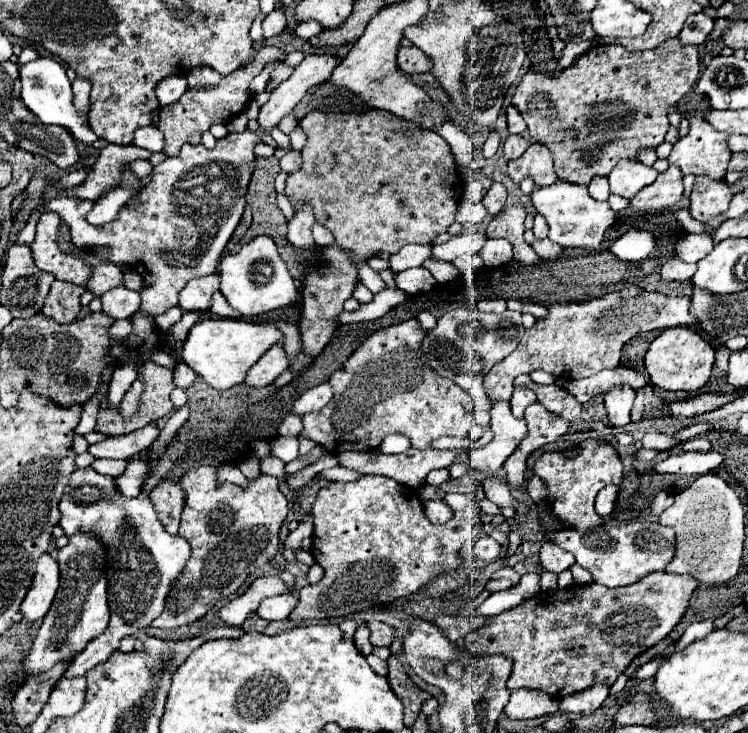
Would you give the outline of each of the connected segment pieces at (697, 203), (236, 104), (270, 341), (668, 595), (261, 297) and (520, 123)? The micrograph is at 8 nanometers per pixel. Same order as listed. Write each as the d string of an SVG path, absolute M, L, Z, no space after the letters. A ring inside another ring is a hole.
M696 176L694 190L690 194L690 216L708 222L728 210L732 192L726 182L722 180L710 180L706 176Z
M262 46L256 52L256 58L232 74L224 76L218 84L214 86L202 86L202 88L188 88L178 102L172 106L162 106L158 114L158 124L156 128L164 134L164 148L162 152L166 156L176 156L184 144L200 144L202 134L210 130L212 124L228 124L234 116L238 116L250 102L248 96L248 86L254 80L262 68L270 62L284 60L286 54L280 48L274 46Z
M208 318L190 330L184 348L182 360L202 376L212 388L228 390L240 382L244 382L248 370L272 348L284 348L284 334L274 324L258 324L258 322L238 322L232 318Z
M668 572L648 574L636 584L622 588L606 588L602 584L570 586L554 592L538 592L534 598L524 600L520 606L510 608L498 616L488 618L482 628L472 630L464 640L466 648L474 654L490 652L502 654L514 660L514 670L508 680L508 688L544 690L550 696L564 698L572 692L582 692L592 684L612 686L616 678L630 666L630 662L646 648L664 640L688 610L688 602L698 588L698 580L692 576L678 576Z
M256 236L252 242L244 244L240 252L222 256L220 278L220 292L242 316L258 316L298 300L294 278L290 276L286 262L280 258L274 240L268 236Z
M508 106L506 116L508 116L508 132L510 134L526 134L526 122L524 122L522 114L518 114L518 110L514 106Z

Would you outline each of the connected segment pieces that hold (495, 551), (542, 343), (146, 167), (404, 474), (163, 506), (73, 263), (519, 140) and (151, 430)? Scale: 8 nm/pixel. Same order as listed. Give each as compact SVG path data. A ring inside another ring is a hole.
M484 536L484 538L480 538L480 540L476 542L476 546L474 546L474 556L480 558L480 560L484 560L484 562L494 562L494 560L500 556L500 550L502 550L502 546L500 546L494 538Z
M624 286L588 302L554 302L548 304L548 314L524 332L518 348L486 374L484 390L490 398L510 400L514 378L534 370L550 372L562 380L586 378L604 368L616 368L620 364L622 346L634 336L692 324L696 322L690 314L690 298L646 292L640 286Z
M137 159L130 164L130 168L136 177L142 179L150 174L153 166L148 160Z
M414 448L392 456L378 454L376 458L370 458L368 454L362 452L350 452L338 456L340 464L346 468L358 470L362 474L388 476L412 488L424 482L428 472L436 468L448 468L450 464L454 464L456 458L458 458L456 450L414 450Z
M162 480L150 494L150 500L156 508L158 520L162 522L164 530L168 534L178 534L178 524L180 524L180 512L184 506L182 500L182 488L178 484Z
M46 212L38 220L36 240L32 244L34 262L40 270L54 274L56 280L66 280L66 282L86 286L90 266L86 266L76 256L66 256L66 254L58 252L58 248L56 248L58 226L60 226L60 216L54 212Z
M508 136L506 142L504 142L504 156L506 156L506 160L520 158L530 144L532 144L532 140L528 140L526 136Z
M148 424L142 430L124 434L124 436L114 436L114 438L106 438L98 444L88 446L88 452L94 458L120 458L120 460L128 460L132 456L142 456L148 446L158 438L160 430L156 424Z

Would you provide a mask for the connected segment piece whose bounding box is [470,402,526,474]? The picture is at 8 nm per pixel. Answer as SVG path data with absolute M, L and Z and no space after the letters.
M508 402L492 404L490 426L494 438L486 446L476 446L470 450L470 466L484 474L498 472L506 458L516 450L518 442L526 436L526 422L512 416Z

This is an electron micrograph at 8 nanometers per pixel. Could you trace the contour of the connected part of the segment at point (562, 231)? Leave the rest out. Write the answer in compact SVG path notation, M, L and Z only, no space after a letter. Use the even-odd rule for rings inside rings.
M556 180L550 186L534 186L530 198L536 212L542 214L550 226L548 238L562 248L600 248L604 232L616 222L616 212L608 206L608 202L594 200L586 186Z

